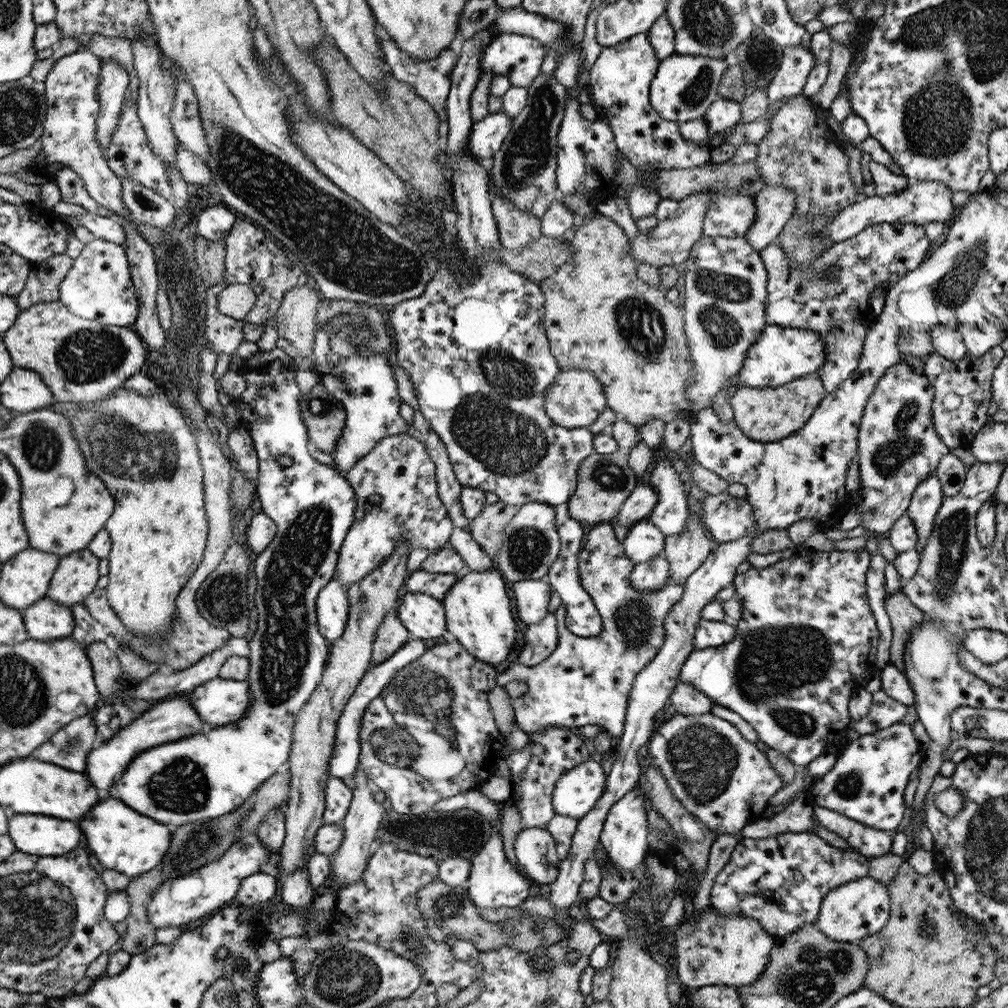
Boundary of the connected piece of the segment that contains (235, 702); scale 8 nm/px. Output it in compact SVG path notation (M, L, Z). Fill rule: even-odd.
M216 677L186 692L202 721L209 727L230 724L242 719L252 704L248 680L239 681Z

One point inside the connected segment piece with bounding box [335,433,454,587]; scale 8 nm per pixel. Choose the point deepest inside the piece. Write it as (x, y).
(396, 488)

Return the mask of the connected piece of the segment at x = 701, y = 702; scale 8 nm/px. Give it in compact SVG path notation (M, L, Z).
M677 681L672 694L669 696L677 714L686 716L702 716L702 714L712 713L713 700L708 698L700 690L696 690L690 684L682 684Z

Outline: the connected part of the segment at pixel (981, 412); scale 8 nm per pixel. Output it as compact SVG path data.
M998 345L978 357L968 353L962 360L952 361L946 360L944 356L933 352L924 359L923 374L934 388L931 420L936 434L951 451L969 446L978 430L985 426L989 418L986 411L993 396L993 372L1004 356L1006 356L1006 352Z

